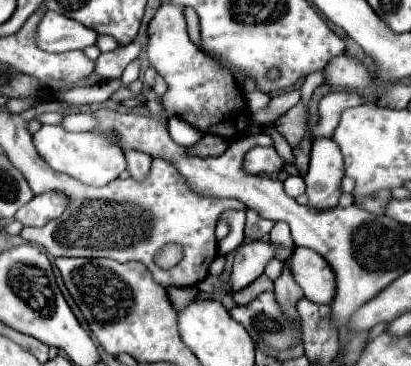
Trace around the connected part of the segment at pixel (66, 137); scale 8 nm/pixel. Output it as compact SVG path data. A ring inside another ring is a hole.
M44 124L34 134L34 146L46 160L46 164L50 164L54 170L64 172L90 186L104 186L118 178L120 172L126 168L124 152L118 148L118 142L110 134L102 136L98 132L68 132L62 126Z

